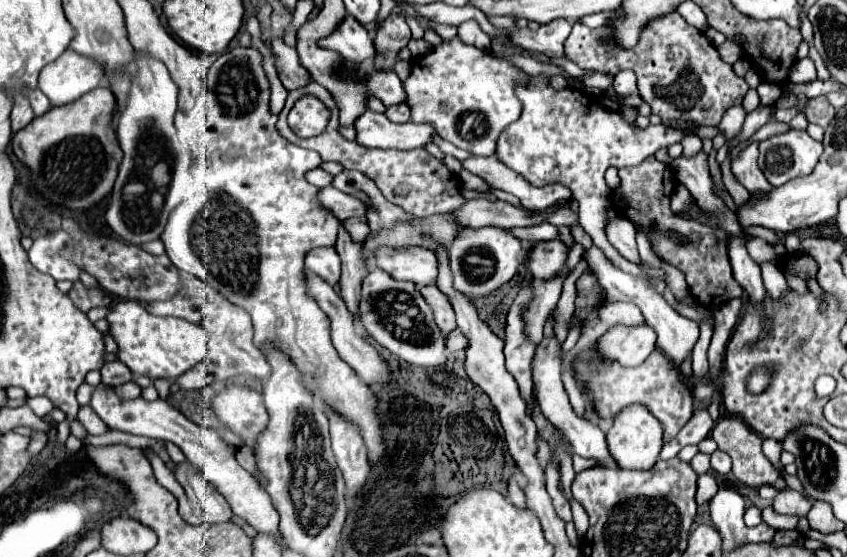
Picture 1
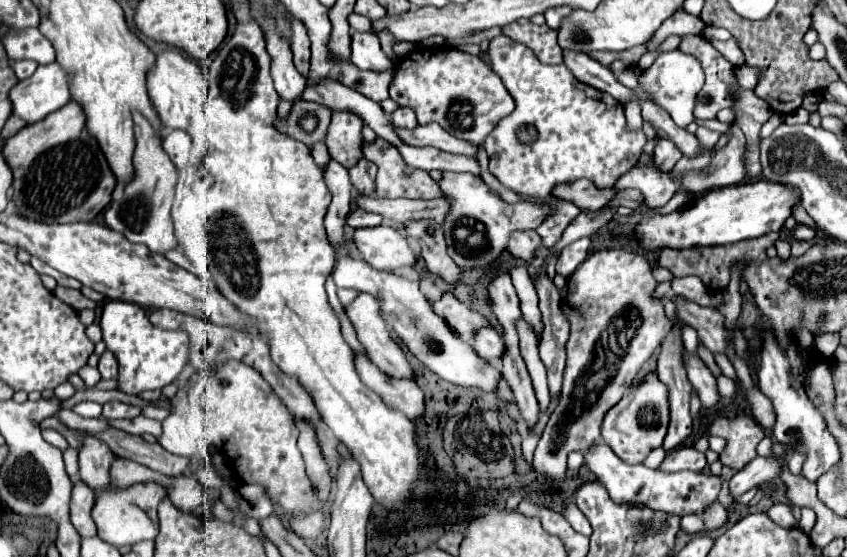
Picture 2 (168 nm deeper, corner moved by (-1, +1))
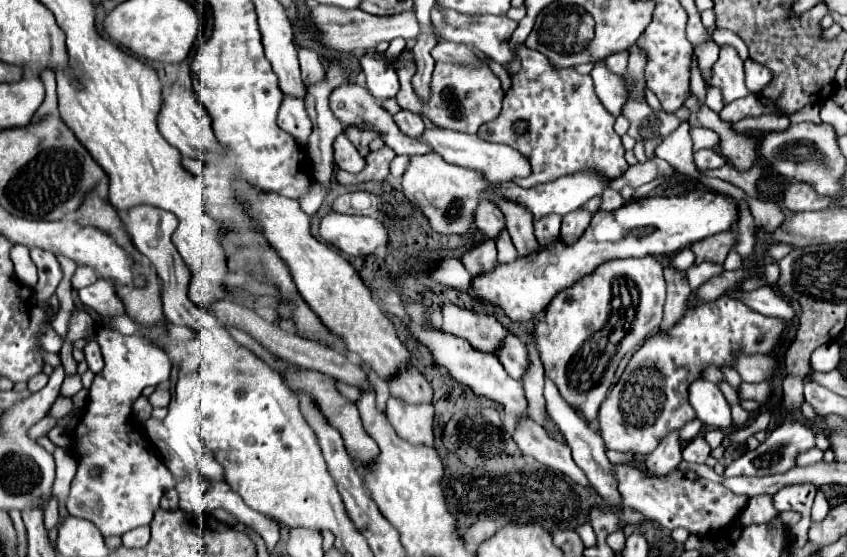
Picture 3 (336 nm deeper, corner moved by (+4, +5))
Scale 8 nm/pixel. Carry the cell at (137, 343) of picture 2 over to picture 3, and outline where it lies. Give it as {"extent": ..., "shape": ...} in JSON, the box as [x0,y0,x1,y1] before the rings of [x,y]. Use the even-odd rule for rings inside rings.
{"extent":[67,326,175,536],"shape":[[[105,326],[97,330],[95,340],[101,346],[105,368],[95,374],[95,380],[89,388],[89,400],[85,412],[81,416],[81,424],[87,428],[87,434],[75,434],[71,444],[71,454],[77,458],[77,474],[71,482],[69,496],[67,496],[67,510],[73,516],[85,518],[97,526],[103,536],[121,536],[137,526],[147,526],[153,520],[153,512],[159,508],[159,500],[169,488],[175,488],[175,476],[167,470],[167,466],[155,456],[151,442],[141,424],[133,420],[133,402],[141,396],[141,390],[147,386],[157,386],[165,382],[171,372],[171,360],[165,350],[153,346],[143,336],[121,336]],[[91,468],[103,468],[101,476],[93,478],[89,474]]]}

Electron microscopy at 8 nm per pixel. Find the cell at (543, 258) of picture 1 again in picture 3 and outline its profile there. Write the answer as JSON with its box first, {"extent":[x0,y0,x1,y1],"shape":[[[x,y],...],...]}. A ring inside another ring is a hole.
{"extent":[475,198,505,238],"shape":[[[481,198],[479,206],[475,208],[475,226],[483,230],[489,238],[497,238],[501,228],[505,228],[505,218],[493,202]]]}

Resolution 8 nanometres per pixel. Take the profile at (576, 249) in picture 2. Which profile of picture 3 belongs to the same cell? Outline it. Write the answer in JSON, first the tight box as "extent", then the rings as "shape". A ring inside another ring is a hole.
{"extent":[561,208,591,242],"shape":[[[577,208],[569,214],[563,216],[563,224],[561,224],[561,238],[565,238],[565,242],[571,242],[571,240],[577,240],[577,236],[581,232],[585,232],[585,228],[589,226],[591,222],[591,212],[583,210],[583,208]]]}

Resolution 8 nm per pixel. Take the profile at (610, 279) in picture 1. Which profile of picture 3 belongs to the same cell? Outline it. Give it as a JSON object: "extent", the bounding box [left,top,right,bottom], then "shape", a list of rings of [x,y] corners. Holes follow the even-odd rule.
{"extent":[689,380,733,430],"shape":[[[709,380],[693,382],[689,388],[689,402],[703,426],[713,426],[719,430],[729,430],[733,426],[731,406],[727,404],[723,392]]]}

